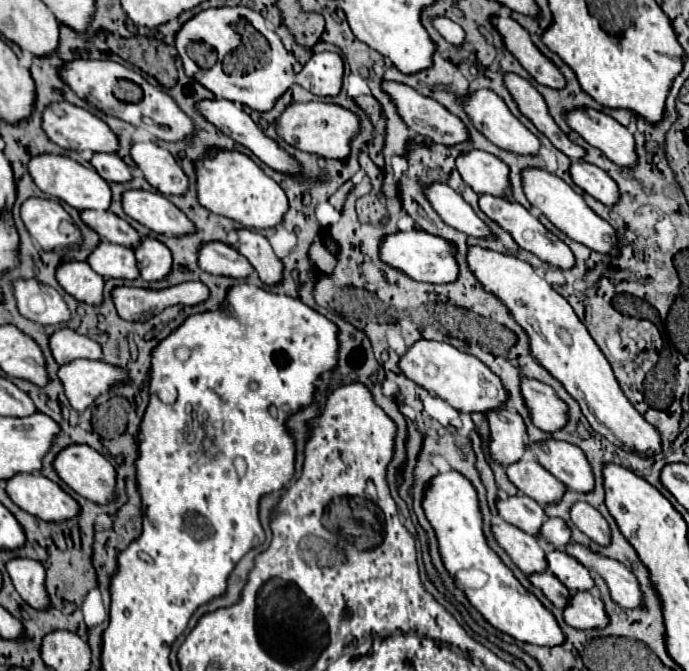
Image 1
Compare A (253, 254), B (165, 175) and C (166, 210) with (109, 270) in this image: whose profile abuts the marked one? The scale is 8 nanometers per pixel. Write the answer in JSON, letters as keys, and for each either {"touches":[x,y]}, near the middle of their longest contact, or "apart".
{"A":"apart","B":"apart","C":"apart"}

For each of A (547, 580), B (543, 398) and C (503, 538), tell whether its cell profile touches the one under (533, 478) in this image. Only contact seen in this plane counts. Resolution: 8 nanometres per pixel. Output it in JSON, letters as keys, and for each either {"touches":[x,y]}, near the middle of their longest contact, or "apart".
{"A":"apart","B":"apart","C":"apart"}

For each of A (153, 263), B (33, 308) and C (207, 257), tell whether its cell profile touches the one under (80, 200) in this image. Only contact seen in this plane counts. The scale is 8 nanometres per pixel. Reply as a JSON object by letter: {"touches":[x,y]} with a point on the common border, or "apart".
{"A":"apart","B":"apart","C":"apart"}

